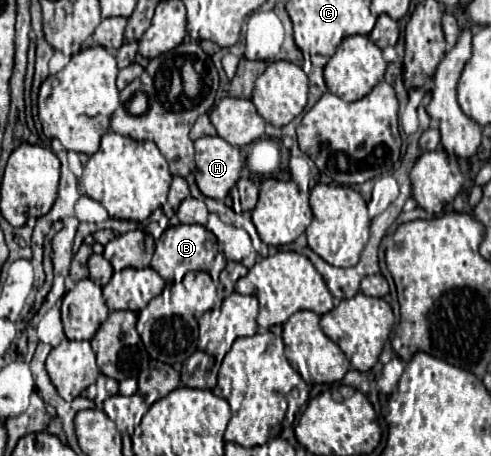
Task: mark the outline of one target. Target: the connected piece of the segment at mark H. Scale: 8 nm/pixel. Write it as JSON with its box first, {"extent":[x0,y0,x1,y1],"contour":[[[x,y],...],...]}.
{"extent":[194,137,244,199],"contour":[[[200,137],[198,141],[194,141],[194,151],[196,151],[196,183],[198,183],[198,189],[202,191],[204,197],[224,199],[230,193],[230,189],[236,185],[236,181],[240,179],[240,171],[244,165],[240,149],[236,145],[230,145],[222,137]]]}

